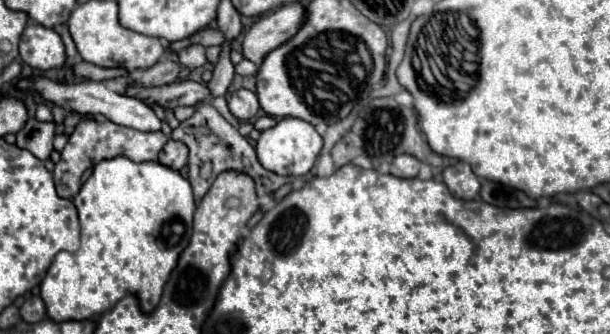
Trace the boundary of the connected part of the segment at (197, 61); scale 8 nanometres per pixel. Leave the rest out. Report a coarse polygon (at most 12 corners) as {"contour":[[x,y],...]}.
{"contour":[[190,45],[178,53],[180,65],[188,69],[206,65],[202,45]]}

